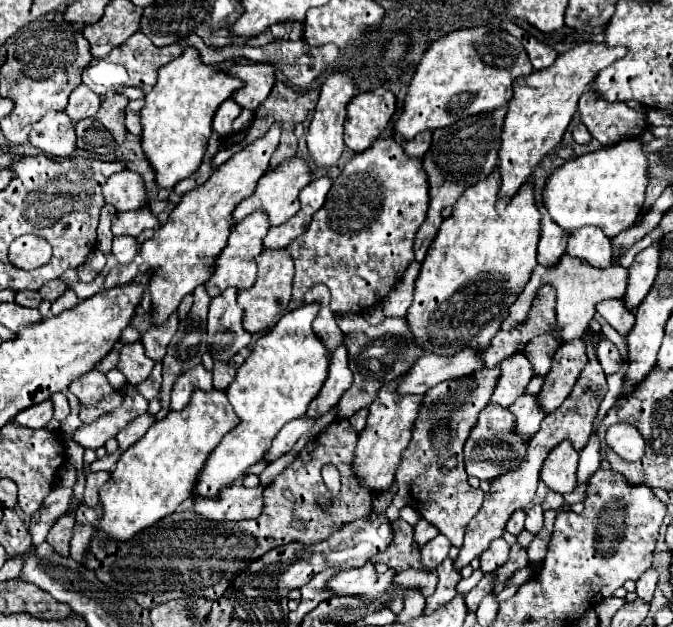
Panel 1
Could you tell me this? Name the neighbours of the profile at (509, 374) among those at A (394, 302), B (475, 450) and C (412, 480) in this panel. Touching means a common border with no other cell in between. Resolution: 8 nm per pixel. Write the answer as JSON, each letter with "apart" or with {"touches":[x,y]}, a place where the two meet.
{"A":"apart","B":{"touches":[499,404]},"C":{"touches":[497,381]}}

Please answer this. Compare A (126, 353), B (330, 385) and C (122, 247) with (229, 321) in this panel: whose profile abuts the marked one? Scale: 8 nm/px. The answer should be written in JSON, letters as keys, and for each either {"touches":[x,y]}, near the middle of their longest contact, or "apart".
{"A":"apart","B":"apart","C":"apart"}

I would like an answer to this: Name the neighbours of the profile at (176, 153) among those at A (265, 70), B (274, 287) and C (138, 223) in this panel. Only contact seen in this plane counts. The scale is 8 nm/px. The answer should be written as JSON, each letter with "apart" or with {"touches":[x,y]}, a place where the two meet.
{"A":{"touches":[237,77]},"B":"apart","C":"apart"}

